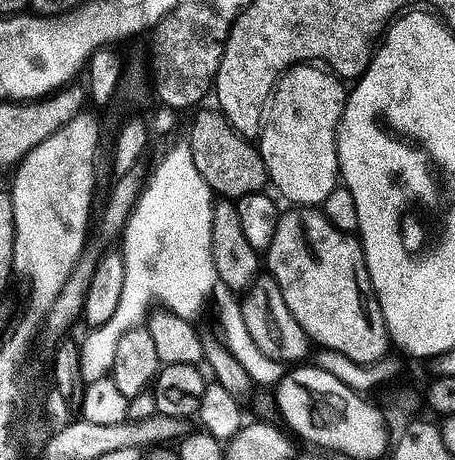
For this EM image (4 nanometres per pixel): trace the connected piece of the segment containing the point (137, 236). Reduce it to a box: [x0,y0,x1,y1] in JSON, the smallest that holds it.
[80,145,285,385]

